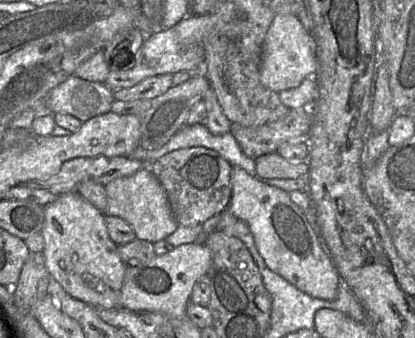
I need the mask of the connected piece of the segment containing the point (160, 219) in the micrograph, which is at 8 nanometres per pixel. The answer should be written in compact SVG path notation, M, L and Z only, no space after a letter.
M142 168L131 176L114 179L104 187L108 200L105 215L125 220L134 230L137 239L155 244L178 229L167 193L149 168Z

